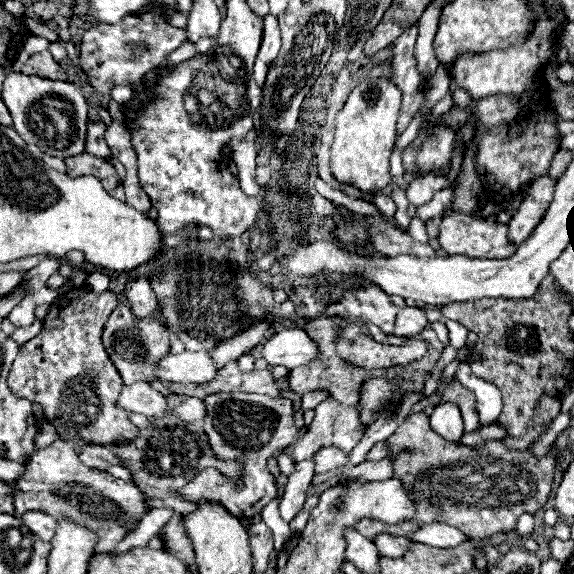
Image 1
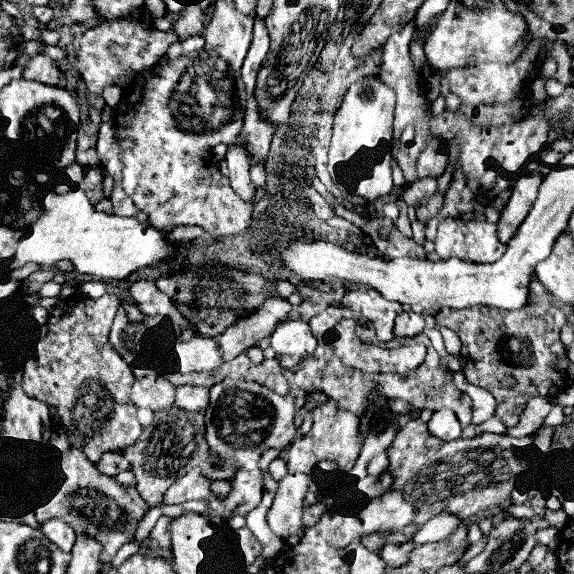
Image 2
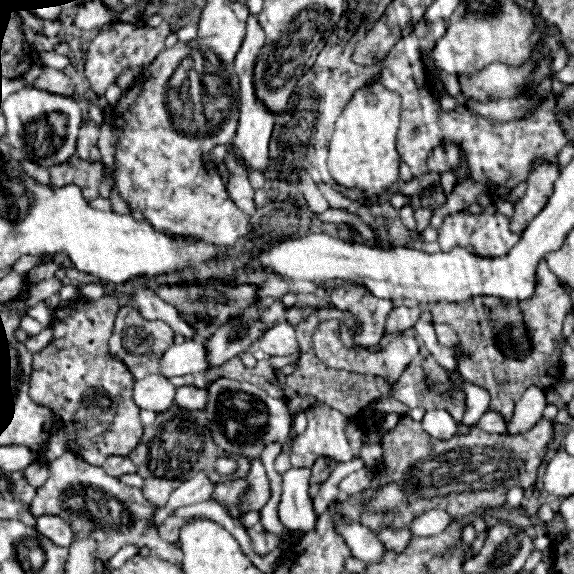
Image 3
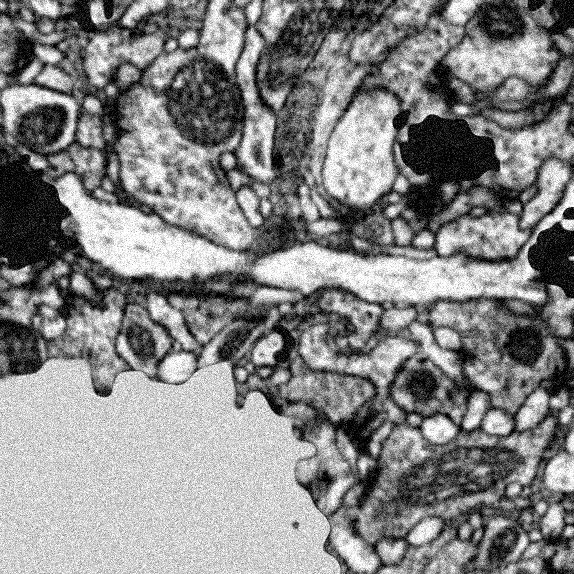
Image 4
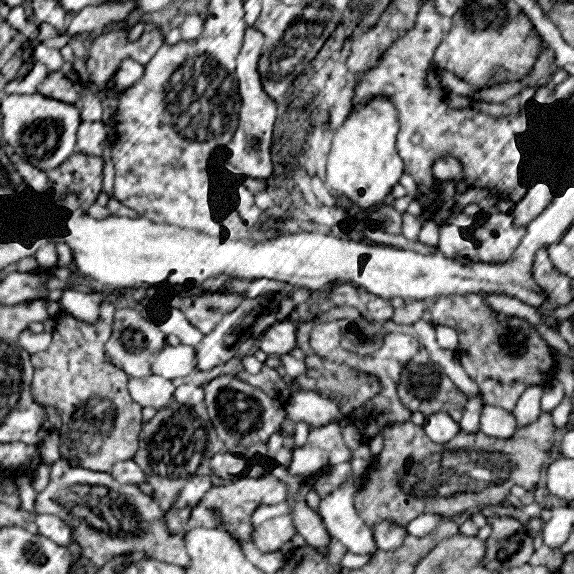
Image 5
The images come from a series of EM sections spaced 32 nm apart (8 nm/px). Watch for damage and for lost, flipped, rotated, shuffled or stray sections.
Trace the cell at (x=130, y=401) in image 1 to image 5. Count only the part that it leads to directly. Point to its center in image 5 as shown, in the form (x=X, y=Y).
(x=151, y=392)

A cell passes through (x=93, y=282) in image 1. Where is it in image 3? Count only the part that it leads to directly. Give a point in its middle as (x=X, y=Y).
(x=92, y=291)

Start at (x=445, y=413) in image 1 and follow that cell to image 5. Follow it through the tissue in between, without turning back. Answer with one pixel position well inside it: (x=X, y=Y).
(x=441, y=428)

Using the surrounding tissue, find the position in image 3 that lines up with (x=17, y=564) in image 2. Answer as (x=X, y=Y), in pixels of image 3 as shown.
(x=11, y=559)

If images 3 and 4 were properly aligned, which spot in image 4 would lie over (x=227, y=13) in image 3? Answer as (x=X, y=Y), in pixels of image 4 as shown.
(x=227, y=21)

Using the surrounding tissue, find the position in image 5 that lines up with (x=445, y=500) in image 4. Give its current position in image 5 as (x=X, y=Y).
(x=447, y=496)

